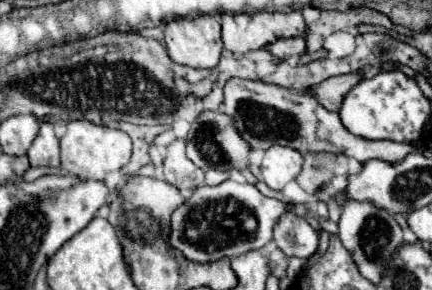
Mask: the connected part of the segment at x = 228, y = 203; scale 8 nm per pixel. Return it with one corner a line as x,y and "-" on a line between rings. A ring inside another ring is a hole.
229,179
215,187
199,187
171,217
171,245
197,263
209,263
221,257
233,259
241,253
265,247
273,239
273,229
281,215
287,211
293,211
293,205
265,197
249,183
-
249,219
253,219
255,225
249,225

